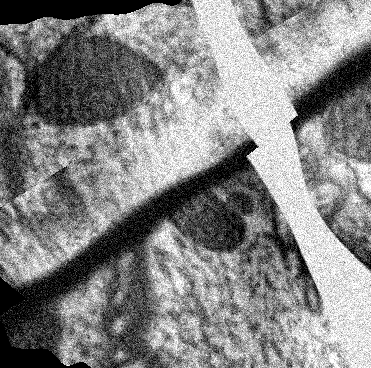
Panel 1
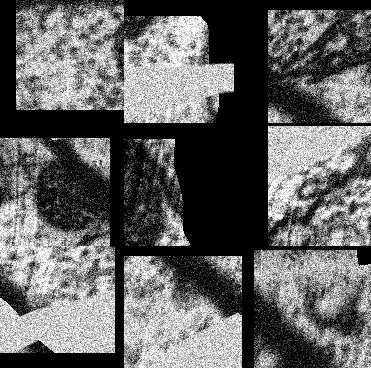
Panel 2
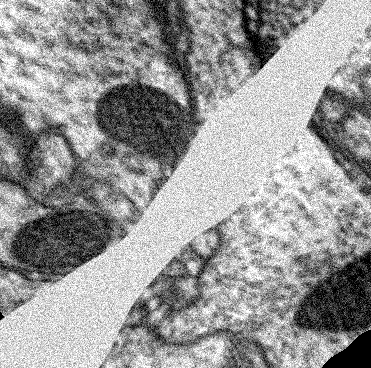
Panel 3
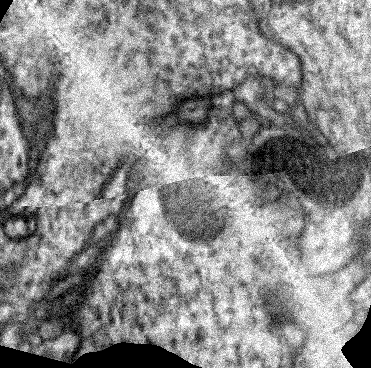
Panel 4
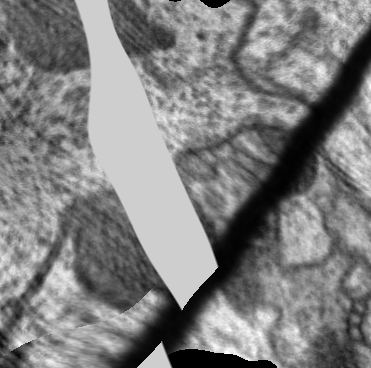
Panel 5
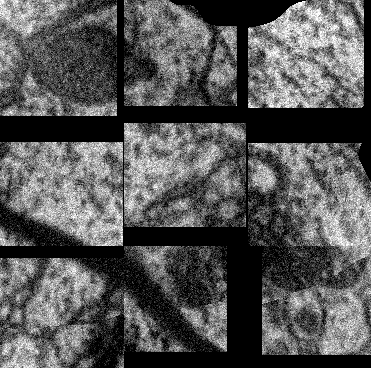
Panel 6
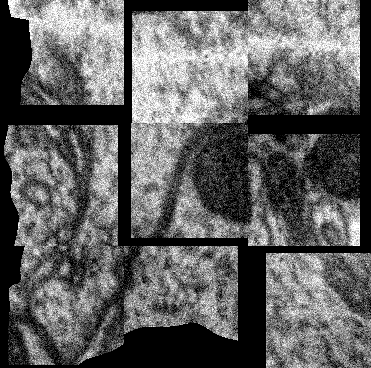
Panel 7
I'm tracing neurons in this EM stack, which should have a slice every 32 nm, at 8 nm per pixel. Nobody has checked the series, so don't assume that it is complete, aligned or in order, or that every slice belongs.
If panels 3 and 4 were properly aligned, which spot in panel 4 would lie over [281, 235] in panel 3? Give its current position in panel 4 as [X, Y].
[142, 63]

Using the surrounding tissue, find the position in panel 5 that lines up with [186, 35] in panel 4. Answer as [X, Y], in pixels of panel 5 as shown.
[170, 95]

